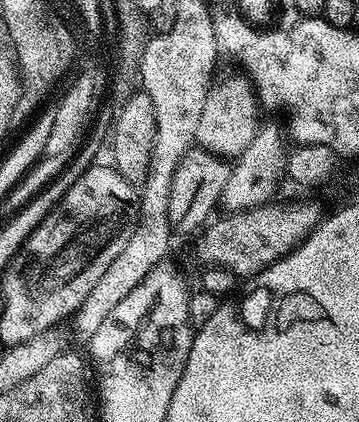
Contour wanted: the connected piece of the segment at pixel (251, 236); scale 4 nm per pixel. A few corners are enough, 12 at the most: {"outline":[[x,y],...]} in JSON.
{"outline":[[318,205],[224,214],[197,235],[197,258],[251,278],[320,224]]}

